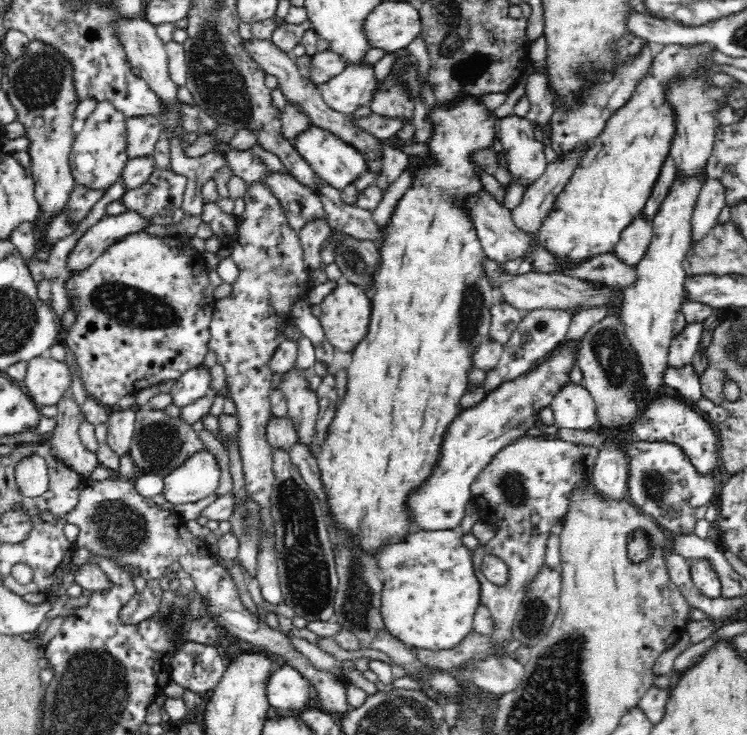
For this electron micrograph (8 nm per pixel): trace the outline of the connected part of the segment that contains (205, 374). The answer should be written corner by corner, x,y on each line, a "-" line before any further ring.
198,364
175,380
171,394
174,405
184,407
212,395
212,372
208,366

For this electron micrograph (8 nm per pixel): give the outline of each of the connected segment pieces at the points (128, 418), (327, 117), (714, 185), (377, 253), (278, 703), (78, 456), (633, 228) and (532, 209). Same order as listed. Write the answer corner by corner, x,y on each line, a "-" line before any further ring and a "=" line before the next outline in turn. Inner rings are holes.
137,408
109,410
107,443
119,457
129,454
135,438
136,411
=
253,36
250,40
241,39
240,47
260,65
260,68
262,68
264,72
271,74
275,78
275,83
279,83
282,87
283,93
289,102
299,102
299,104
301,104
303,111
311,116
311,121
314,125
330,131
332,134
336,135
336,137
340,138
340,140
355,146
368,159
384,160
383,144
385,143
385,139
372,134
363,126
356,124
351,113
334,110
312,85
308,85
308,83
304,83
304,81
300,79
300,73
298,73
294,58
290,56
289,52
282,49
279,44
276,44
271,38
256,38
=
705,176
699,188
699,195
693,208
692,242
700,240
710,228
717,224
720,210
727,204
724,183
715,176
=
350,238
339,246
335,263
342,272
342,281
357,284
369,297
377,291
375,278
383,265
381,248
370,242
=
284,664
271,676
267,684
268,698
281,711
303,710
314,706
313,684
297,668
=
71,395
58,405
57,427
48,441
48,451
75,473
88,476
99,463
96,453
89,451
78,435
79,425
84,421
84,417
=
640,214
640,218
624,230
611,254
620,263
624,263
624,267
628,267
628,270
635,270
635,266
641,262
650,246
653,227
650,223
646,223
646,219
=
566,160
566,162
550,162
546,170
533,182
529,183
521,202
511,210
511,217
514,225
526,235
536,233
542,226
546,214
554,208
554,203
560,192
564,190
570,176
572,176
574,168
579,160

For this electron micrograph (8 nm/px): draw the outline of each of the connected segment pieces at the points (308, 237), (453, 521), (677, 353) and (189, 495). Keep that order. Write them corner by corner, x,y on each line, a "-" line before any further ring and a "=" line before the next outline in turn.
314,221
299,229
304,251
304,264
308,273
320,268
320,264
323,262
322,246
328,240
330,230
326,221
=
580,340
564,342
550,350
550,356
536,364
532,370
521,373
510,380
502,380
500,385
490,389
478,404
464,409
448,427
446,443
443,444
443,458
438,471
431,476
430,483
415,499
419,526
424,530
459,528
466,504
471,499
471,484
484,467
502,448
516,439
526,436
526,432
538,425
540,410
552,403
555,395
572,383
570,374
580,360
=
702,320
686,321
681,332
672,337
668,344
668,362
676,368
689,364
699,348
700,338
704,332
=
208,448
197,449
165,477
163,497
175,506
194,504
215,494
222,468

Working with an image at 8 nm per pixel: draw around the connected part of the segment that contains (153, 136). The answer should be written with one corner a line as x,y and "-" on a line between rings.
132,114
126,117
129,158
150,154
161,138
158,114

